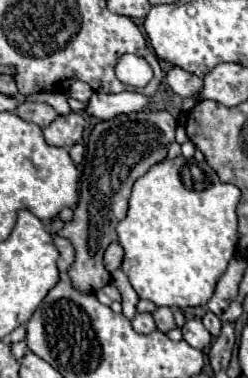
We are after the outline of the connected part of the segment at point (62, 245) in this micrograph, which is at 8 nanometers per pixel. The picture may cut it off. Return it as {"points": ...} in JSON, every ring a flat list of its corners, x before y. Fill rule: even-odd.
{"points":[[53,233,53,243,55,243,57,251,59,251,57,267,59,267,59,271,67,271,67,267,71,267,73,259,75,259,73,247,71,247,71,243,69,243,67,239,63,239,63,237,59,237,59,235,55,235,55,233]]}

